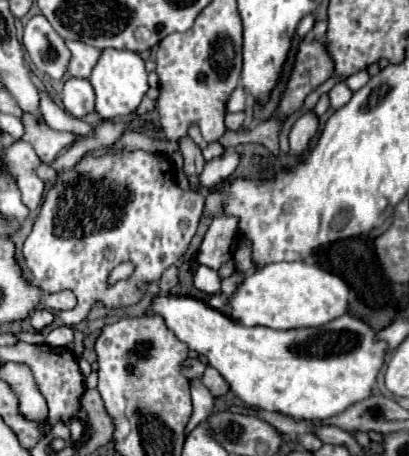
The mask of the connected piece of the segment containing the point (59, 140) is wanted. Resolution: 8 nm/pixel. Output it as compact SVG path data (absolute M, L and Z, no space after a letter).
M22 114L22 124L24 124L24 134L20 140L28 142L36 150L36 156L46 164L54 162L58 152L74 142L74 134L56 132L34 114Z

